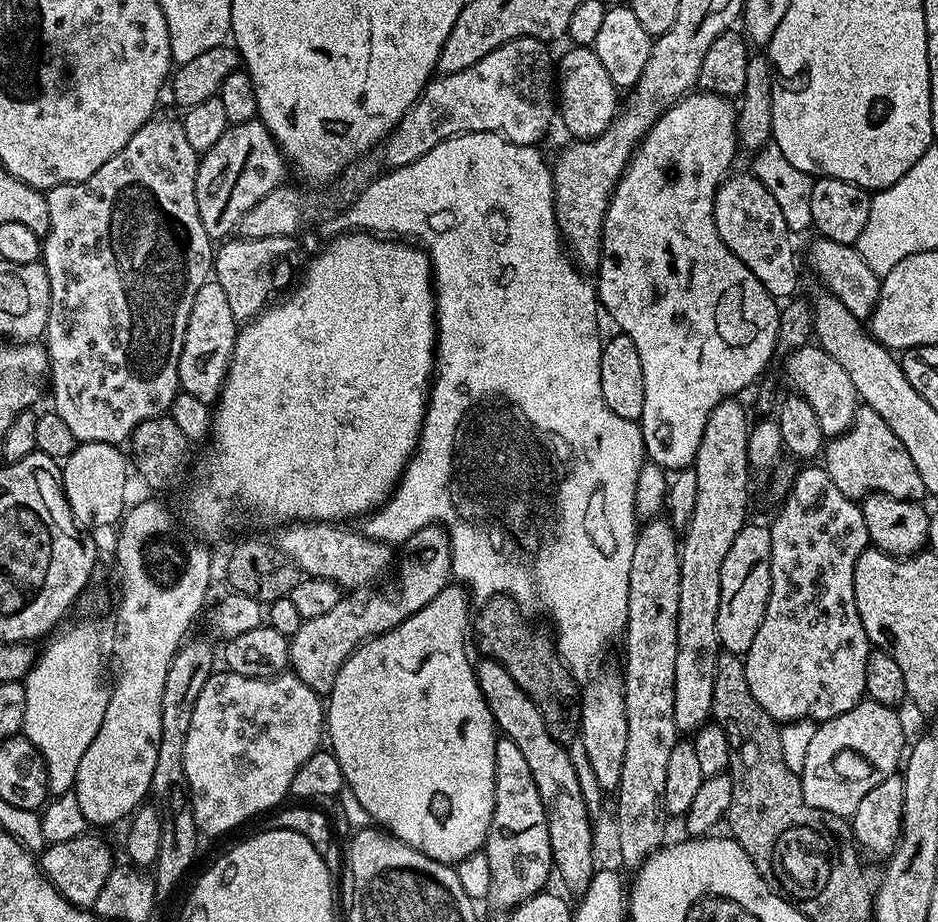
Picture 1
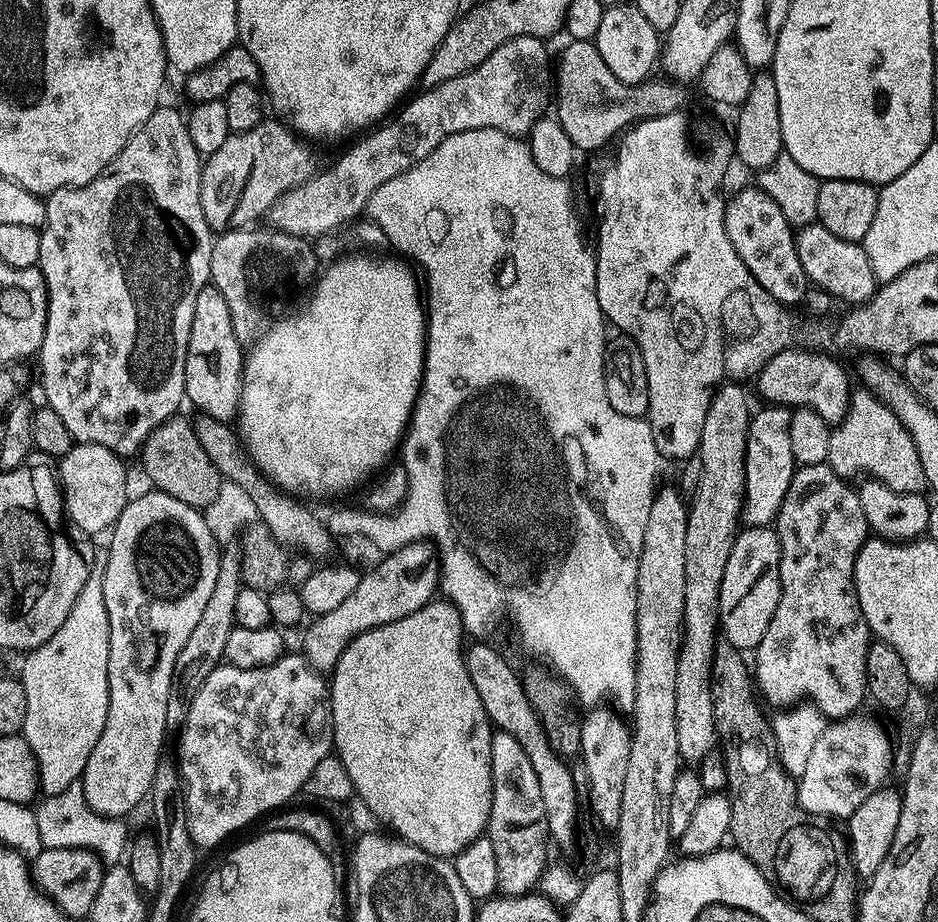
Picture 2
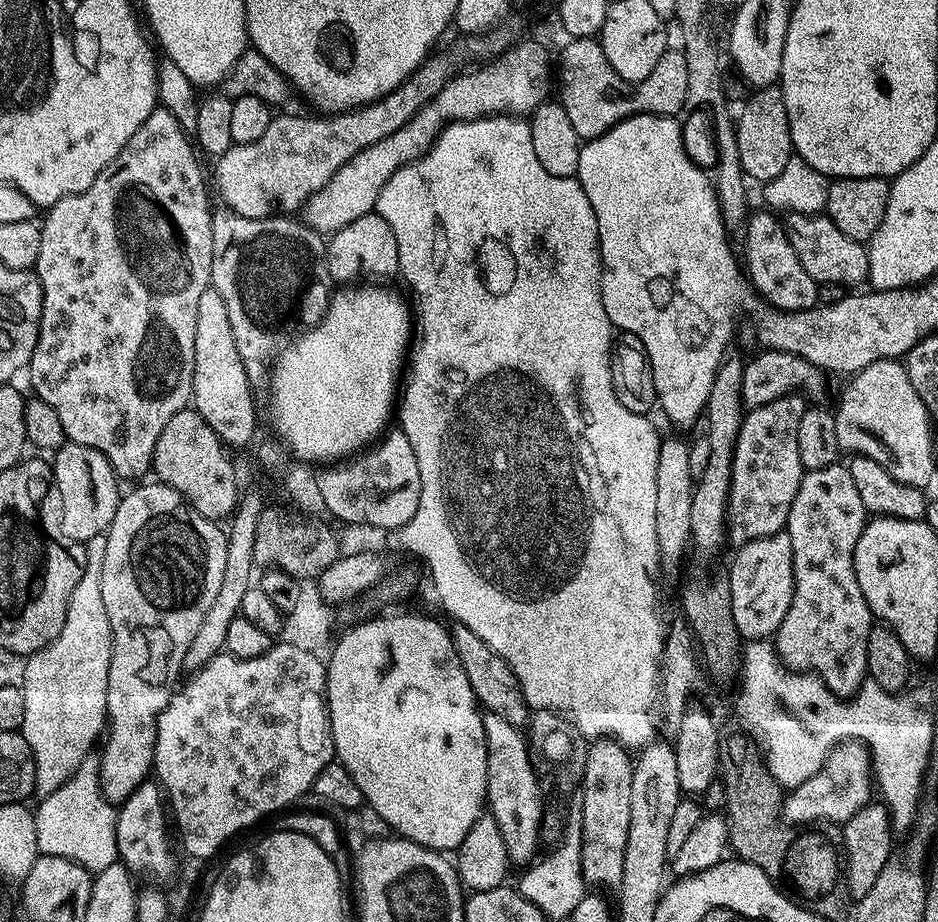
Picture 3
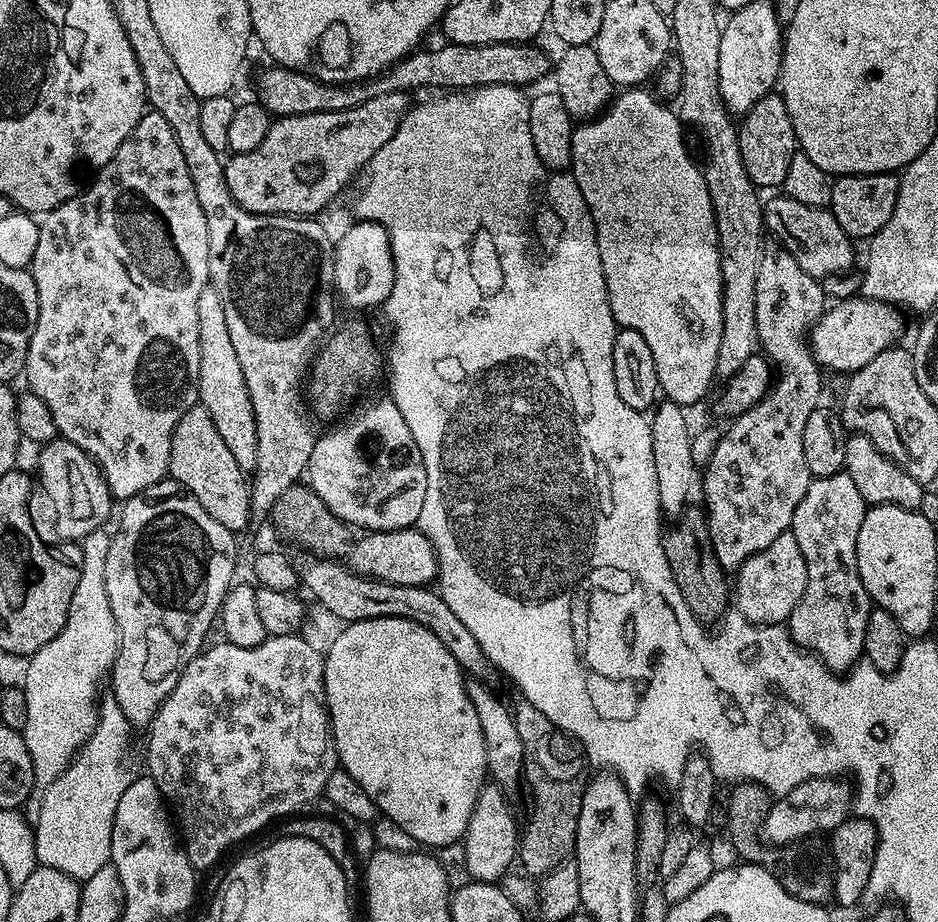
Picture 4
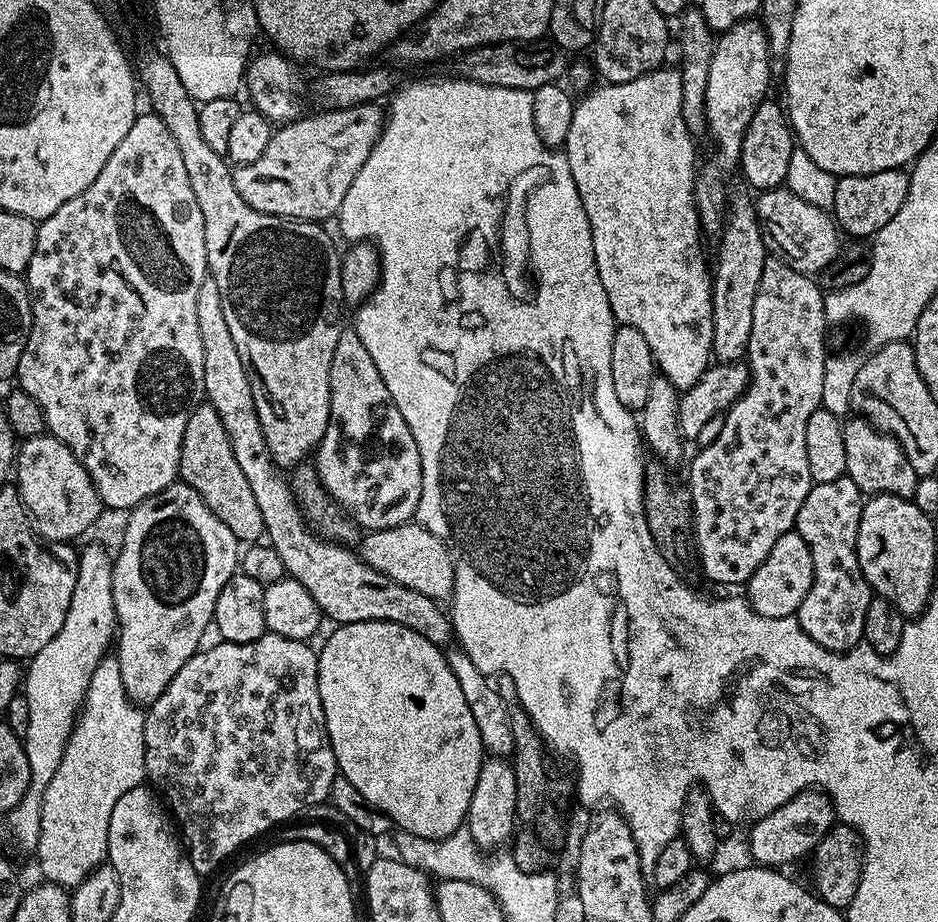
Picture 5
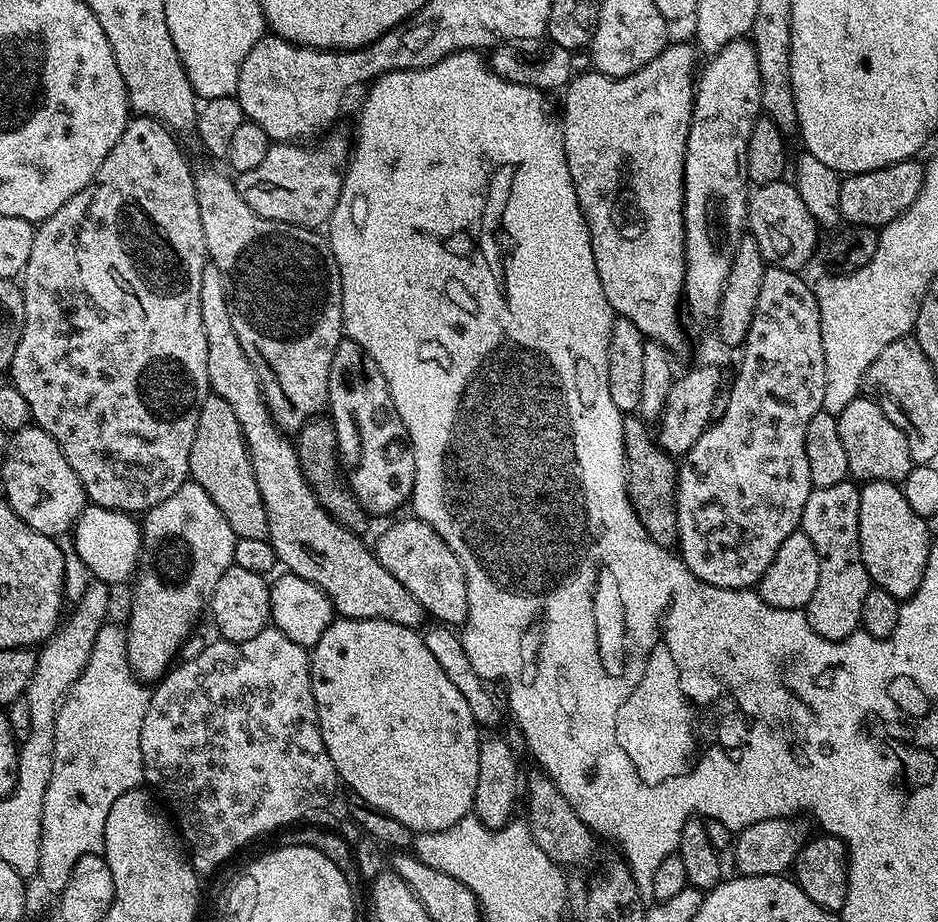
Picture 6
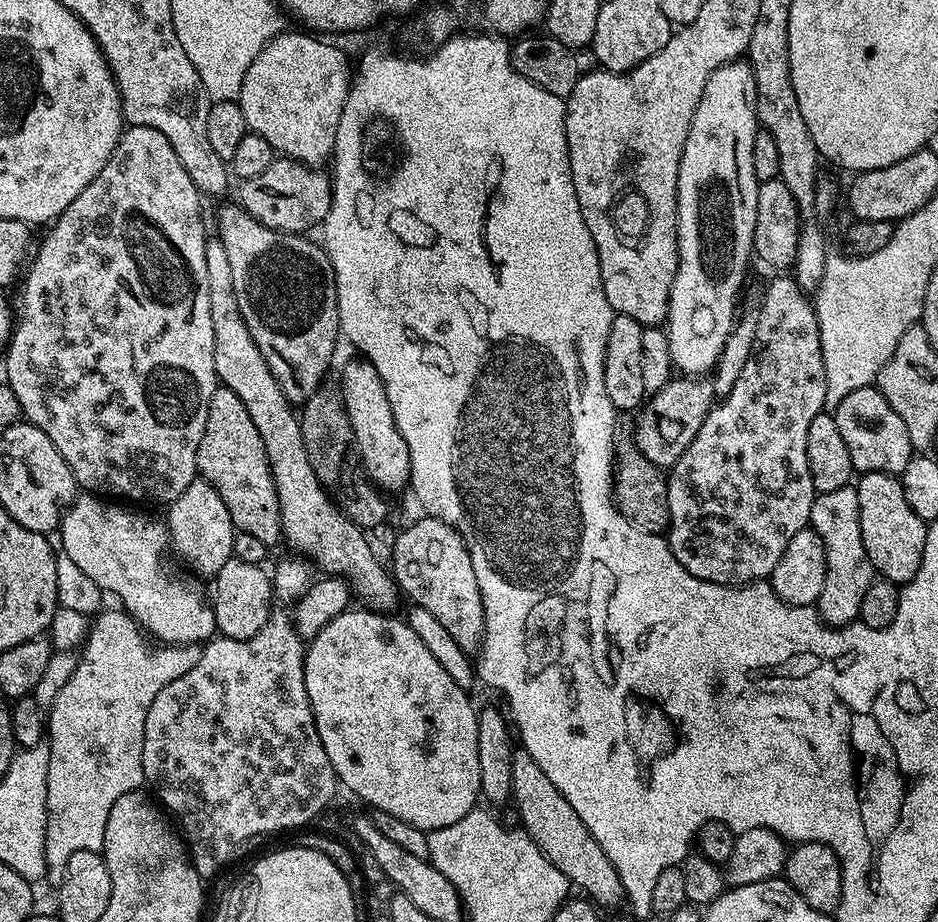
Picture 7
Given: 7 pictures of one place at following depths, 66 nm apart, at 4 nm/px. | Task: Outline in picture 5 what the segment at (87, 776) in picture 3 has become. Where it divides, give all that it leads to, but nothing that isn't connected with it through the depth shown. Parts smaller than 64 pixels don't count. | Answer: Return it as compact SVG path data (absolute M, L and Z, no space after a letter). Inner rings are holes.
M112 654L105 656L102 662L98 662L98 670L94 670L94 678L90 678L84 703L80 705L80 715L76 718L76 724L66 742L66 750L62 754L62 762L58 762L58 771L54 773L54 778L50 778L50 786L46 786L46 794L42 798L42 830L38 834L34 856L44 875L41 877L47 883L74 889L98 865L107 861L110 813L114 811L118 798L126 794L126 790L139 788L146 780L144 717L145 713L126 694L126 686L122 686L119 659Z

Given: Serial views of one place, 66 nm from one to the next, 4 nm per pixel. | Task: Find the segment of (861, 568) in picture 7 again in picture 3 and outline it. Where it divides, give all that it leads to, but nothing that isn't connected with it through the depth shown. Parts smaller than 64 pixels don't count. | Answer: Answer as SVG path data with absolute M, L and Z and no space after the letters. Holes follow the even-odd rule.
M847 463L805 471L786 525L792 551L792 601L774 643L787 668L819 676L841 698L854 695L868 676L866 642L874 617L862 598L858 574L854 574L854 546L858 546L865 523L862 498L858 498Z

